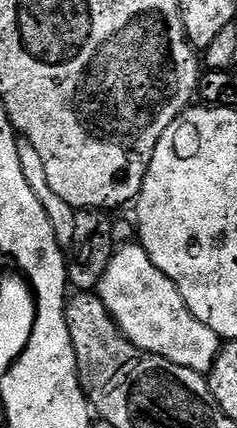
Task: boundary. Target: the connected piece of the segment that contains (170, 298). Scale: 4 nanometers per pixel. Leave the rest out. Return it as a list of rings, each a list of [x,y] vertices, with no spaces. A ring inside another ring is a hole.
[[[130,242],[116,247],[115,256],[101,278],[97,294],[103,299],[115,327],[130,344],[149,354],[169,358],[169,362],[177,362],[177,366],[210,373],[219,357],[221,337],[209,330],[205,322],[197,322],[197,318],[193,318],[177,286],[165,274],[161,274],[157,266],[153,266],[142,244]]]

